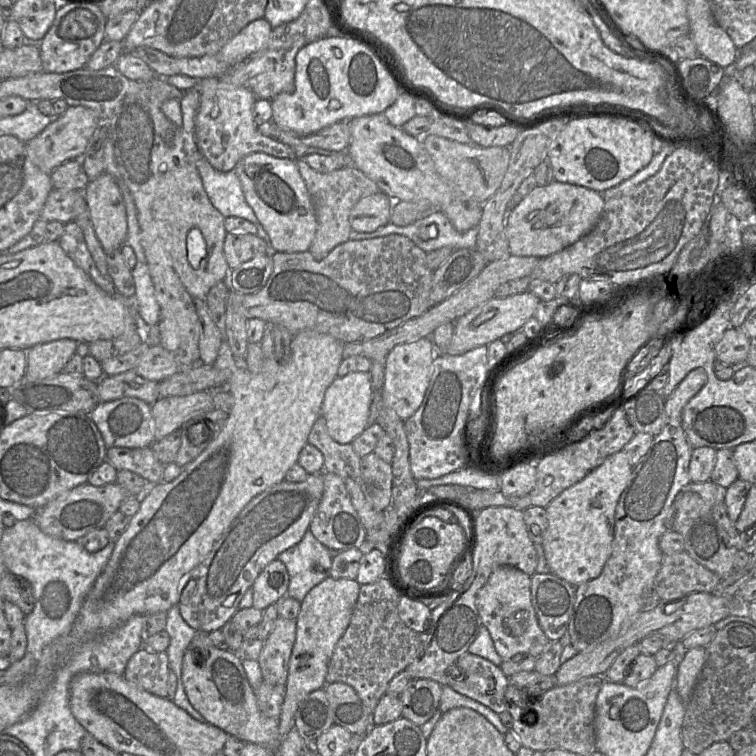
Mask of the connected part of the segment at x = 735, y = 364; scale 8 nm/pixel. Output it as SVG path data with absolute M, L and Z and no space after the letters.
M729 327L715 346L716 361L730 365L734 372L746 363L751 339L741 328Z

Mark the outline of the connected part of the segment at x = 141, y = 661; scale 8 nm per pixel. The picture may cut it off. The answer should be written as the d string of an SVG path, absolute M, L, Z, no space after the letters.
M141 648L128 661L124 677L156 696L168 698L169 659L166 652Z

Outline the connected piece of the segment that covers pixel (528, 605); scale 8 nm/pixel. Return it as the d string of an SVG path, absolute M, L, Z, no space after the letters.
M498 566L476 596L476 607L482 625L488 629L494 647L503 661L518 653L538 658L550 642L539 626L532 605L530 579L531 576L515 567Z

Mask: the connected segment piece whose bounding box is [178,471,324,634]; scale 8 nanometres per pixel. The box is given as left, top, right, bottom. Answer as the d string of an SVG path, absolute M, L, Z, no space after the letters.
M323 472L309 474L303 482L282 481L254 497L216 542L206 559L191 573L178 603L184 621L198 633L220 630L239 610L239 604L261 571L278 555L298 544L309 529L323 495Z

